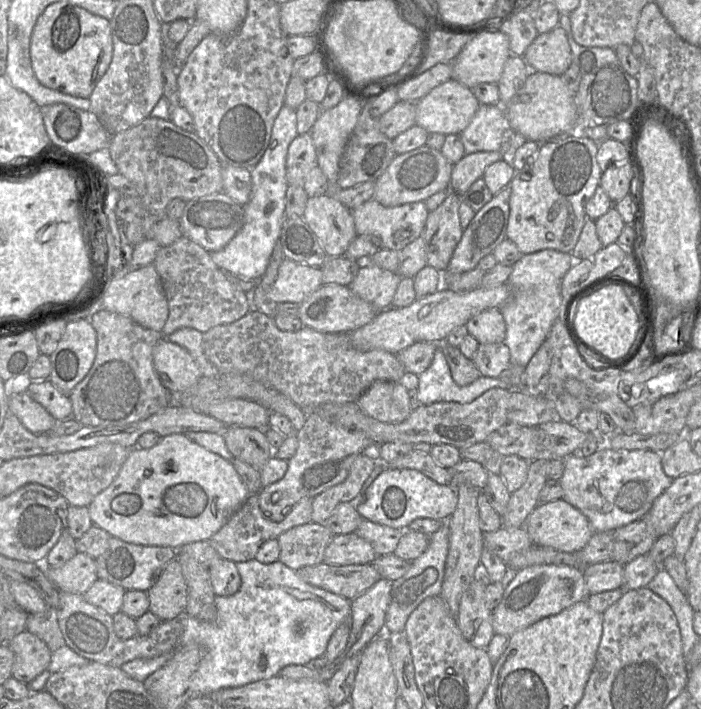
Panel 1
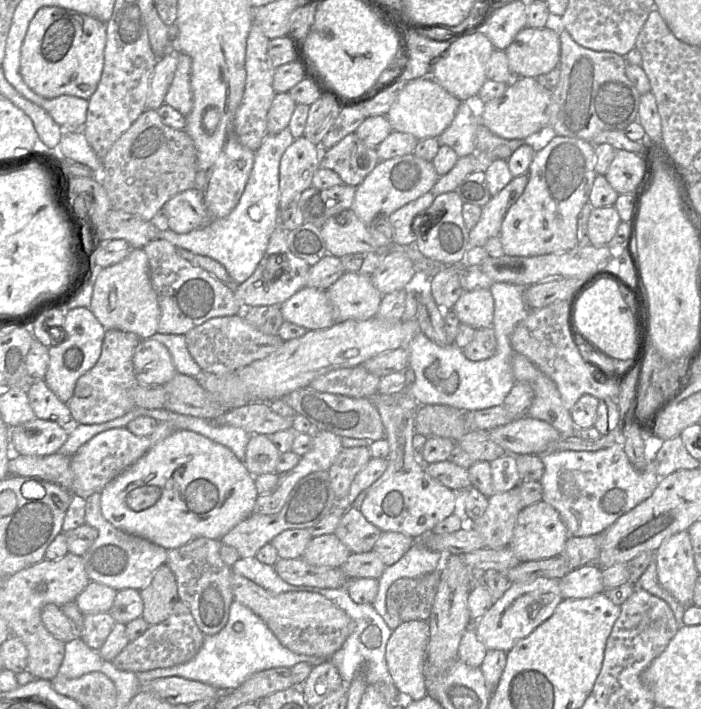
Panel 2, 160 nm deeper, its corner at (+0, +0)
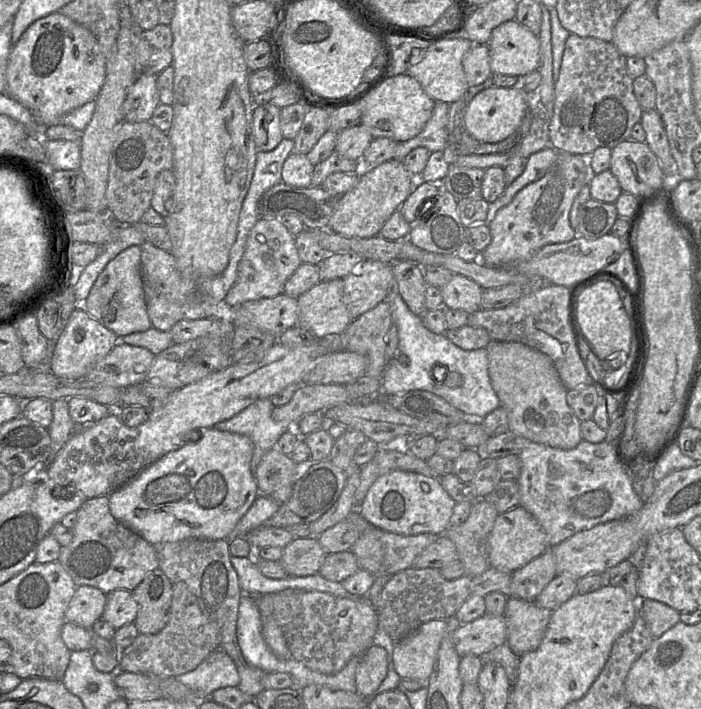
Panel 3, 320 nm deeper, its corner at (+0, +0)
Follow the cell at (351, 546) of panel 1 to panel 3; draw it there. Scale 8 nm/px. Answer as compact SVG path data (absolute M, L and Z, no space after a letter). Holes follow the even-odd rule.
M295 537L284 547L280 562L289 577L304 577L318 574L326 556L318 537Z

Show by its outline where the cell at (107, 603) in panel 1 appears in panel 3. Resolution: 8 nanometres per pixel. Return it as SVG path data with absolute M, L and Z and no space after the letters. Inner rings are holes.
M78 586L65 613L65 620L91 629L102 618L107 594L93 586Z

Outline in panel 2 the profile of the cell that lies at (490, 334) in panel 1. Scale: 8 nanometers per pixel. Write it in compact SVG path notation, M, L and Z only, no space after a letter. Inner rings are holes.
M489 289L464 291L451 311L460 323L474 329L492 327L494 300Z

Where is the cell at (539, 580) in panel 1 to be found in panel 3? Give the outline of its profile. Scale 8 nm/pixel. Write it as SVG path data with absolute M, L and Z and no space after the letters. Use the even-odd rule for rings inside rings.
M485 613L470 623L462 624L455 629L453 641L460 657L481 656L507 642L504 616Z

